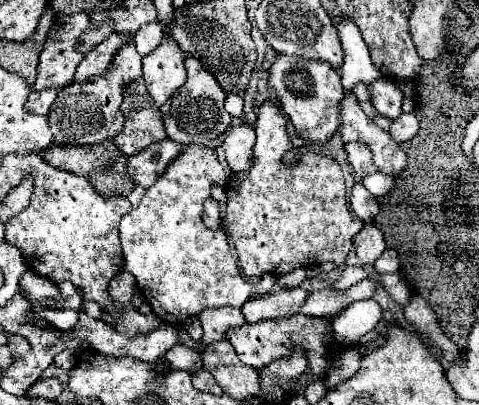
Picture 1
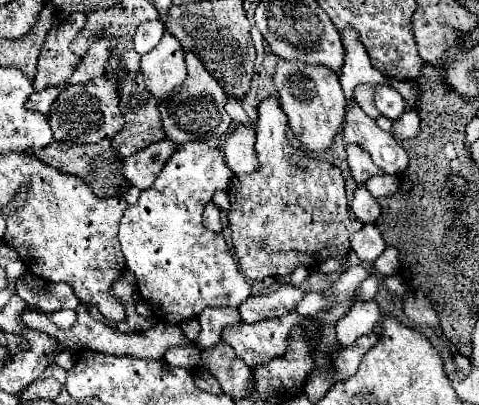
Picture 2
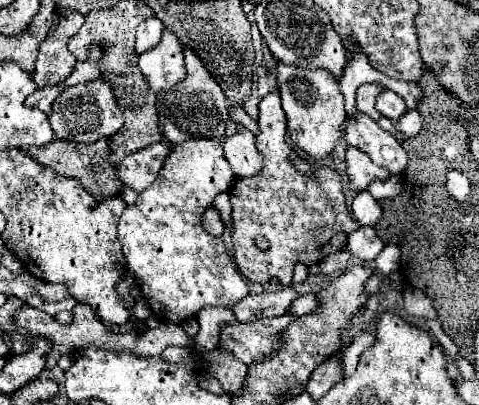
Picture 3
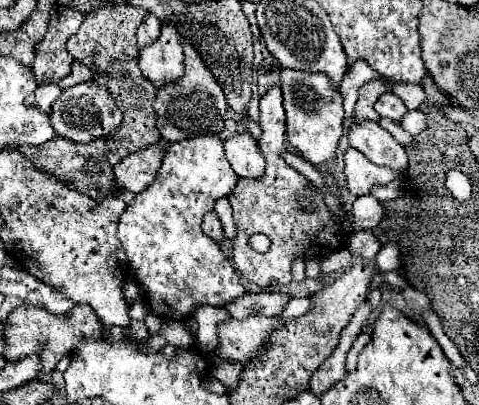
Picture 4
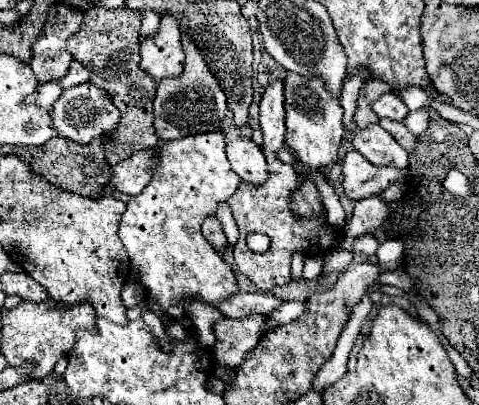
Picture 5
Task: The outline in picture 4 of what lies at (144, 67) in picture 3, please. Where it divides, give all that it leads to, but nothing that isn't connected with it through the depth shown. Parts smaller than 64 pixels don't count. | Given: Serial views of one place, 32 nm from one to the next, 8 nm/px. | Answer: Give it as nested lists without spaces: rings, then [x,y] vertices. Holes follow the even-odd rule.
[[[162,22],[158,40],[140,48],[138,66],[156,88],[168,80],[178,80],[184,74],[182,40],[172,22]]]

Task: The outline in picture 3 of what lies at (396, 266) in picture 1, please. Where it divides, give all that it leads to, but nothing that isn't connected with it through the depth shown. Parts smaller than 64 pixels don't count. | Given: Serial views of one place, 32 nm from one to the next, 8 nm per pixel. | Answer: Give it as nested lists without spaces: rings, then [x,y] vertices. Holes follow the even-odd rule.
[[[388,244],[382,248],[382,252],[378,254],[378,258],[374,262],[376,262],[376,270],[380,274],[390,274],[400,267],[400,250],[394,244]]]

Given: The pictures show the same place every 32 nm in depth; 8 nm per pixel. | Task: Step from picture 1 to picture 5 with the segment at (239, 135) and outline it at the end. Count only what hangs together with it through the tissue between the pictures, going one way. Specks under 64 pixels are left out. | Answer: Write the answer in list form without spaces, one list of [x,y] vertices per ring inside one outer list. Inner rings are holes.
[[[236,138],[226,148],[232,170],[248,184],[260,186],[268,178],[268,166],[262,150],[250,138]]]

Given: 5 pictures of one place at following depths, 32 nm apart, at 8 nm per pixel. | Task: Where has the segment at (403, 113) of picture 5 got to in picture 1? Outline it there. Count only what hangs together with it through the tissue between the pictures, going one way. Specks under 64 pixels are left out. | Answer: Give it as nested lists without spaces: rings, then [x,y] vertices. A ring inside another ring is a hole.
[[[378,80],[376,84],[370,86],[370,90],[372,90],[372,104],[382,116],[396,120],[402,114],[404,96],[392,80]]]

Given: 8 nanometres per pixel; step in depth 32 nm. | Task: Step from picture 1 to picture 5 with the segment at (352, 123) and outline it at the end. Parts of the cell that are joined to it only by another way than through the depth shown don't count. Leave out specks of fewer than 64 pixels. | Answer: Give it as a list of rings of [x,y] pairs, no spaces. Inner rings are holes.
[[[370,124],[366,130],[356,130],[350,142],[366,160],[370,160],[376,166],[408,168],[406,150],[376,124]]]

